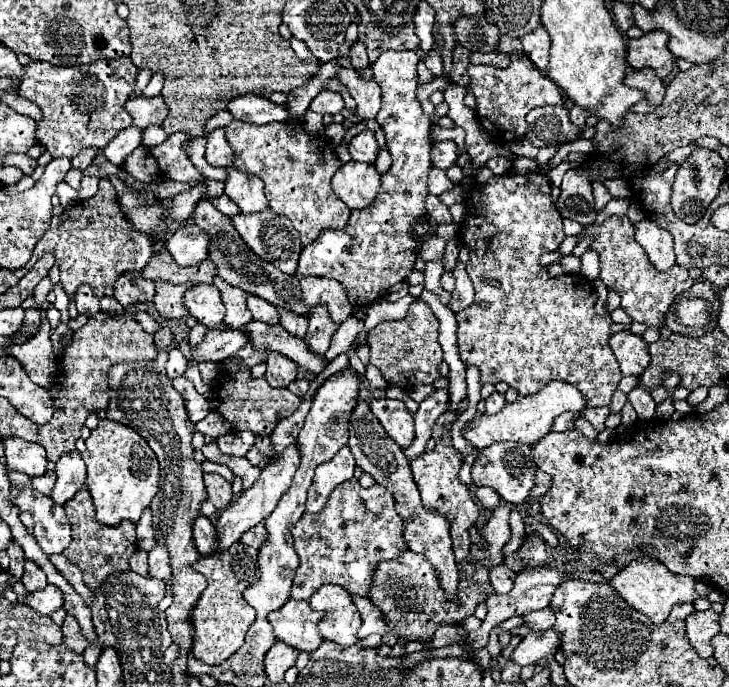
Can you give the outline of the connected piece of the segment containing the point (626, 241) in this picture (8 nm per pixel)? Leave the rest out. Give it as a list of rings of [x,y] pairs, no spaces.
[[[611,216],[601,226],[597,226],[597,224],[587,226],[585,232],[579,234],[577,238],[581,240],[583,236],[593,236],[591,248],[601,258],[601,276],[599,278],[603,280],[605,286],[613,286],[621,294],[621,306],[629,312],[631,320],[643,322],[647,326],[663,326],[665,312],[675,302],[675,298],[679,298],[685,290],[689,290],[693,286],[693,280],[691,280],[687,268],[681,268],[681,266],[673,266],[671,270],[665,270],[665,272],[657,270],[649,262],[643,248],[637,244],[633,232],[635,232],[635,228],[627,216]]]

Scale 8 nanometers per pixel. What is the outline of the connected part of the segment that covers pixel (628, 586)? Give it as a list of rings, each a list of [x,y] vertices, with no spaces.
[[[653,558],[633,560],[611,580],[611,584],[629,606],[647,614],[655,624],[663,624],[671,614],[673,606],[695,602],[699,598],[699,594],[695,592],[695,578],[671,574],[659,560],[653,560]]]

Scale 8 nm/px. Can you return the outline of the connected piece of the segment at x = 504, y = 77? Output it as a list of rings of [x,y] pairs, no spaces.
[[[511,54],[511,64],[505,70],[499,70],[493,66],[469,64],[467,72],[471,76],[471,86],[467,90],[473,92],[477,98],[479,122],[483,124],[483,130],[497,144],[511,142],[511,140],[521,138],[525,134],[525,128],[527,128],[525,116],[529,110],[533,110],[537,106],[563,104],[565,102],[559,88],[549,78],[541,76],[541,72],[533,66],[533,62],[521,54]]]

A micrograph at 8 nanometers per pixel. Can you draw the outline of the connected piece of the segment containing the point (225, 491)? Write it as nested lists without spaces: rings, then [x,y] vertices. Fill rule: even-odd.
[[[205,474],[205,486],[207,486],[209,498],[207,498],[207,502],[201,504],[201,514],[213,516],[215,512],[225,510],[233,498],[231,484],[219,474]]]

